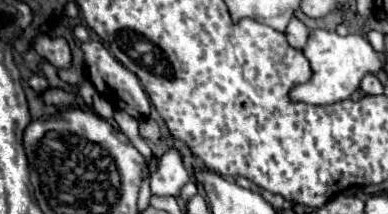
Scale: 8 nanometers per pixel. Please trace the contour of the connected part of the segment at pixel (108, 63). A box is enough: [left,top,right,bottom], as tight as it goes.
[81,41,151,119]

